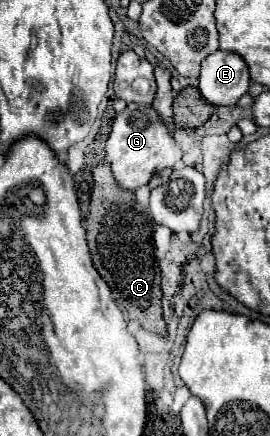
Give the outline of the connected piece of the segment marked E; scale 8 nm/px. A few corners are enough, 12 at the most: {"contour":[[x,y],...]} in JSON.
{"contour":[[217,50],[201,64],[199,92],[233,108],[249,90],[239,54]]}

